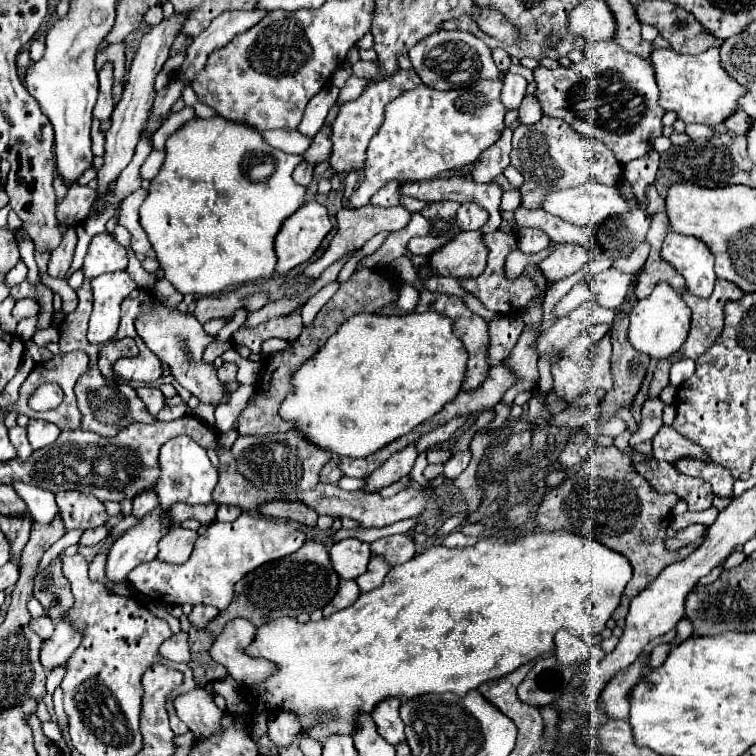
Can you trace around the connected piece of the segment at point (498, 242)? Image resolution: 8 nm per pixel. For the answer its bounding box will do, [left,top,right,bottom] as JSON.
[461,230,541,314]

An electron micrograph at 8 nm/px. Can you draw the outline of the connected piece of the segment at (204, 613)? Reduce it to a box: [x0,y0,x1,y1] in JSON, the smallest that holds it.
[189,604,219,630]

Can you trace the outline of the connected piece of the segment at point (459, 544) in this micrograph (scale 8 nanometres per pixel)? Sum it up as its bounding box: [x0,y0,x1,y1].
[442,531,478,548]

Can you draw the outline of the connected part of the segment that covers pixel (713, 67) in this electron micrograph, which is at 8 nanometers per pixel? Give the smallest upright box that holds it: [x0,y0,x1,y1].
[651,48,747,124]

